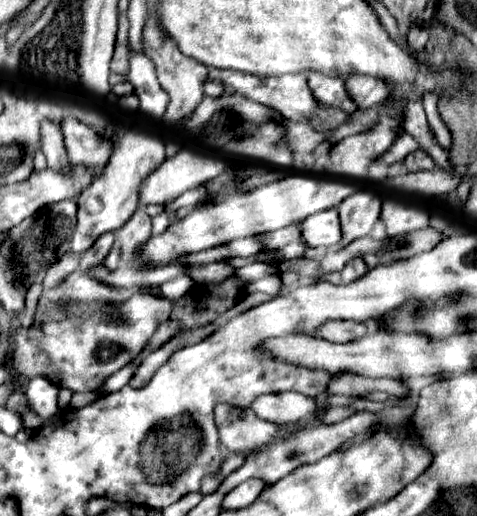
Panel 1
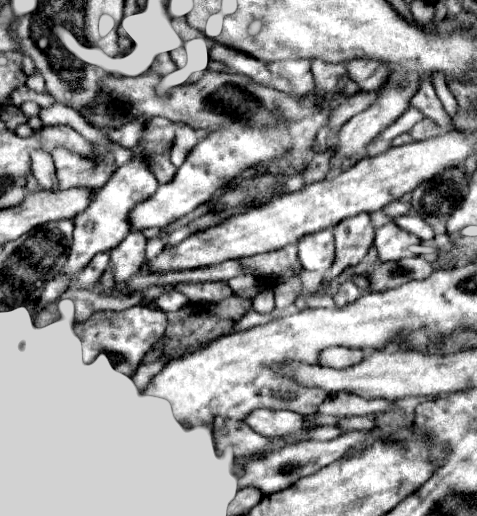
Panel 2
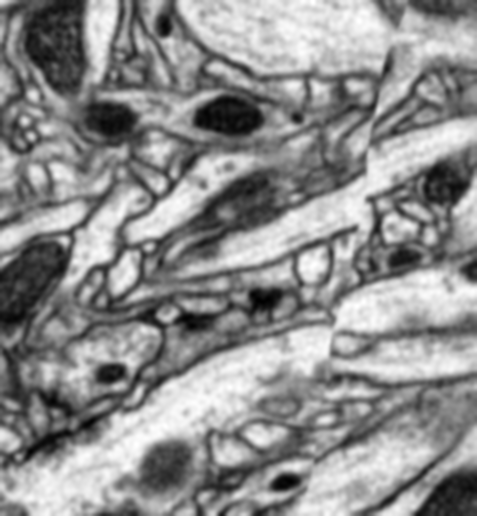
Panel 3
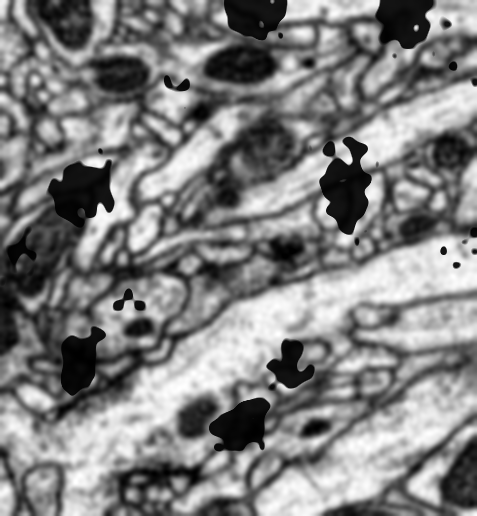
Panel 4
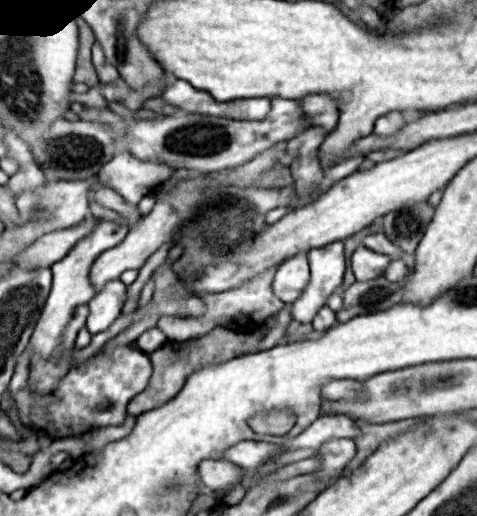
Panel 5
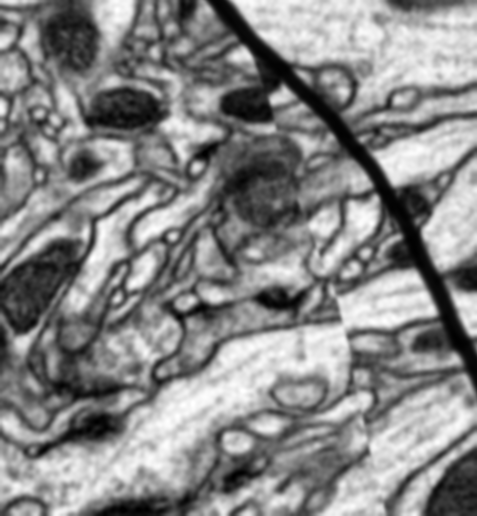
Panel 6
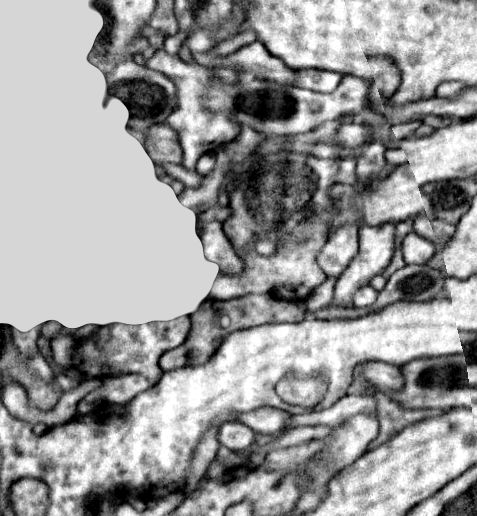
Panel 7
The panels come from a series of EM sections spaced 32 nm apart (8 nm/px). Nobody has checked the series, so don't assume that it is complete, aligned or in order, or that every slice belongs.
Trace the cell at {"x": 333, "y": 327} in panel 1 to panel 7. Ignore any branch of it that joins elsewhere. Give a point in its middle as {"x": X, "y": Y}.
{"x": 385, "y": 377}

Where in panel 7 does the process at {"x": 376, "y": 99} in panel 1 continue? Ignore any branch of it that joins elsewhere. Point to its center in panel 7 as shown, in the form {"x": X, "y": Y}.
{"x": 381, "y": 75}

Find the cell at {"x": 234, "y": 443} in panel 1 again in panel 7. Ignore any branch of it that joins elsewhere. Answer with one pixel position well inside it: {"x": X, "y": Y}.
{"x": 238, "y": 437}

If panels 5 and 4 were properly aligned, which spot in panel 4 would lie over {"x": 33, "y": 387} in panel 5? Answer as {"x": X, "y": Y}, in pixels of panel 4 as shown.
{"x": 71, "y": 308}

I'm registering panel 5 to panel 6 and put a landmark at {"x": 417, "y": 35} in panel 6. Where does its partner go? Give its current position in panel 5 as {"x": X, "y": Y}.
{"x": 395, "y": 60}

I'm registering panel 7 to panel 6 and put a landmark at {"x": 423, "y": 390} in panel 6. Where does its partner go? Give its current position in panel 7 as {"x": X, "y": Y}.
{"x": 424, "y": 426}

